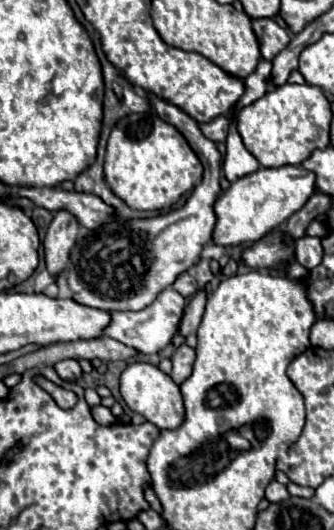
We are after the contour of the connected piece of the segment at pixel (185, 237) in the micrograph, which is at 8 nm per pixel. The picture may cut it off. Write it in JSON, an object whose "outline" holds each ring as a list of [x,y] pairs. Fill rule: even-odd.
{"outline":[[[151,92],[147,96],[161,120],[173,124],[197,152],[205,166],[205,174],[201,184],[191,192],[181,208],[169,210],[167,214],[155,218],[103,224],[87,236],[81,236],[73,246],[67,264],[67,280],[73,292],[73,300],[83,306],[101,308],[107,312],[141,310],[149,306],[161,290],[169,288],[181,272],[189,270],[197,262],[201,248],[209,242],[213,232],[213,200],[217,200],[221,192],[221,154],[215,142],[203,136],[199,124],[187,112]]]}

